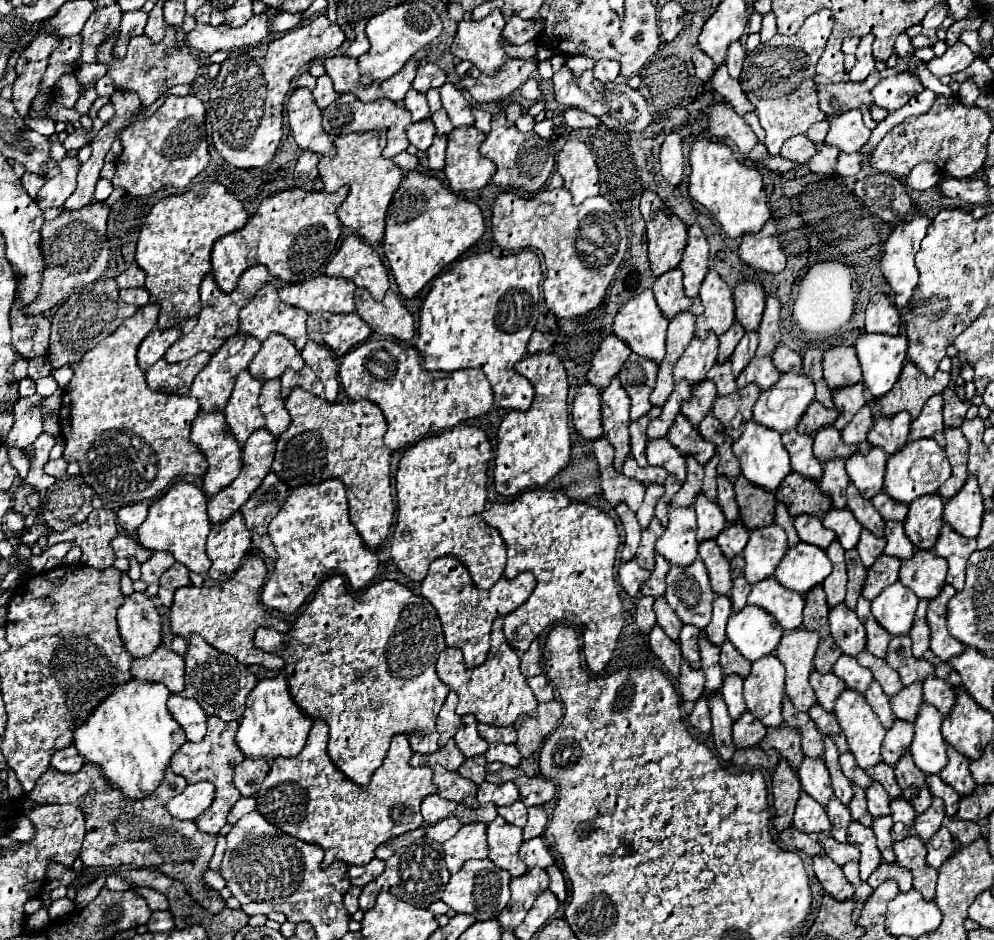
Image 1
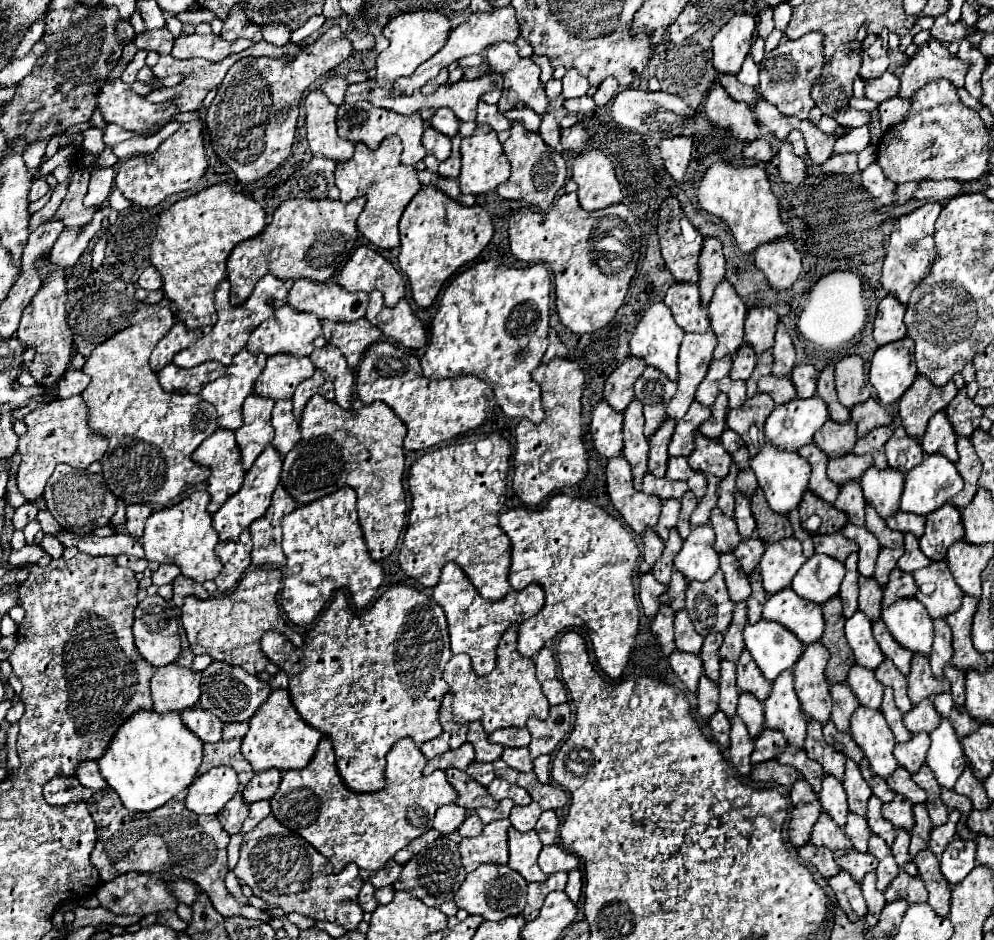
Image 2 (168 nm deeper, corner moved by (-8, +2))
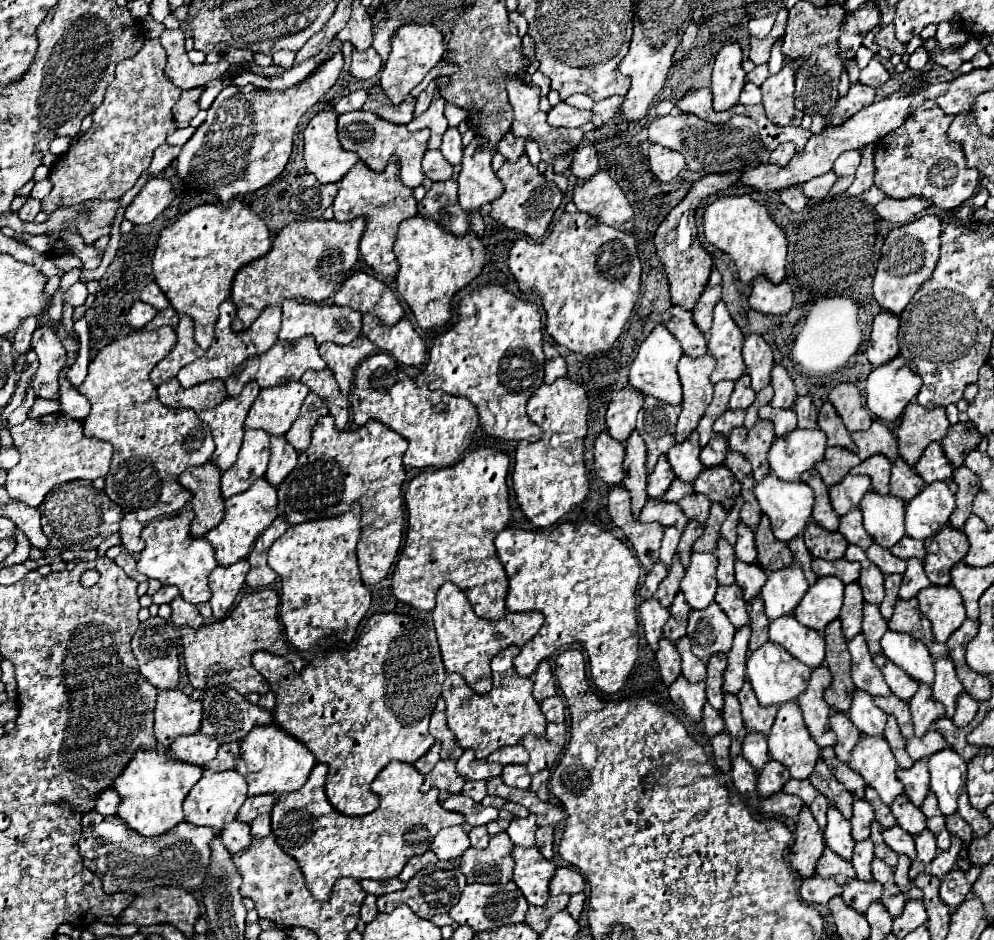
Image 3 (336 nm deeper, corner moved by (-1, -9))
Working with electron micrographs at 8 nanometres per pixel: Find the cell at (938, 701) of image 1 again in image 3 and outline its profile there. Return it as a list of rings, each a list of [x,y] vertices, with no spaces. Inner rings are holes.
[[[942,717],[942,719],[938,719],[938,721],[934,723],[934,729],[944,735],[948,747],[952,747],[956,753],[960,753],[966,761],[970,761],[970,759],[978,753],[978,749],[976,749],[974,745],[968,745],[968,743],[966,743],[966,735],[968,735],[974,727],[976,727],[976,725],[970,723],[968,727],[958,729],[958,727],[952,723],[952,719],[948,719],[948,717]]]

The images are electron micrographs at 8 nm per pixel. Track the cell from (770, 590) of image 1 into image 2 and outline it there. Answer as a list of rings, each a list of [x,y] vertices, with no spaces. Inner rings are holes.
[[[783,588],[783,592],[775,592],[767,596],[763,604],[763,618],[783,624],[803,644],[817,642],[825,628],[821,606],[803,600],[791,588]]]

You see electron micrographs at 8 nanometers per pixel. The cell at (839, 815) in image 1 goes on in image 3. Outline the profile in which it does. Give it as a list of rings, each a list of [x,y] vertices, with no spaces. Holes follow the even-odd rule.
[[[870,839],[856,843],[852,865],[854,865],[860,881],[872,881],[872,869],[870,869],[872,859],[874,859],[874,843]]]

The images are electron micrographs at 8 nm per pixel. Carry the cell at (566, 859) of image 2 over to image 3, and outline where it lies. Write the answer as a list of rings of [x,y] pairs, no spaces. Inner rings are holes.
[[[558,867],[550,881],[550,895],[582,893],[584,885],[586,885],[586,881],[578,871],[574,871],[570,867]]]

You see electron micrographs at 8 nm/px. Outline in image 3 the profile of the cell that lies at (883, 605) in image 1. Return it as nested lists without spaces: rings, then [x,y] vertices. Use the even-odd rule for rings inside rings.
[[[886,631],[882,637],[882,653],[892,663],[902,667],[912,679],[932,687],[934,659],[928,653],[928,649],[924,647],[924,643],[920,643],[912,635]]]

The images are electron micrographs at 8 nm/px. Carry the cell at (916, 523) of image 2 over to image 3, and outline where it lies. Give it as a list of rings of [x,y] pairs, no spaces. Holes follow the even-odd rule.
[[[904,537],[900,543],[896,543],[894,549],[892,549],[892,553],[894,553],[896,557],[900,557],[900,559],[908,559],[908,557],[910,557],[910,559],[916,557],[916,559],[920,559],[920,561],[926,559],[924,543],[922,543],[922,541],[916,541],[916,539],[910,539],[910,537]]]

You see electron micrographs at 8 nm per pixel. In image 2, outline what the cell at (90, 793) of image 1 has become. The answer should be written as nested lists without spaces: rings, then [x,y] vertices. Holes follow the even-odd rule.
[[[55,776],[51,778],[45,788],[43,796],[49,804],[69,804],[69,802],[87,802],[89,812],[97,826],[97,844],[91,852],[91,862],[99,870],[101,882],[109,882],[119,874],[125,872],[163,872],[171,878],[185,878],[195,882],[211,900],[213,908],[221,916],[247,916],[269,922],[269,916],[261,910],[241,904],[225,886],[227,874],[227,844],[229,834],[221,828],[215,816],[197,816],[189,812],[183,804],[187,790],[179,792],[179,796],[171,798],[163,808],[155,812],[139,812],[131,816],[123,804],[119,804],[119,796],[105,788],[103,792],[91,792],[83,788],[75,776]]]

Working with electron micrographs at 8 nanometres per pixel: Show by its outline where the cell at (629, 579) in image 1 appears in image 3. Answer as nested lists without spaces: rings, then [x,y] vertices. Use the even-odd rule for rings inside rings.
[[[648,599],[640,605],[640,617],[644,625],[644,635],[652,651],[658,651],[658,641],[662,639],[662,627],[666,625],[670,611],[660,605],[658,599]]]

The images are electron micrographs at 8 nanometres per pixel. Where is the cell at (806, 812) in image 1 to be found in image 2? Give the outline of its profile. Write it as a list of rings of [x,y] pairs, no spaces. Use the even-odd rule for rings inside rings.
[[[821,812],[815,830],[811,832],[811,844],[815,846],[825,846],[829,850],[849,850],[853,848],[851,840],[845,836],[845,832],[827,816],[827,812]]]

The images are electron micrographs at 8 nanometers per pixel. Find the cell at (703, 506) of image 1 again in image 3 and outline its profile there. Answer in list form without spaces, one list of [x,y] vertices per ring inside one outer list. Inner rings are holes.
[[[720,537],[718,547],[716,547],[716,555],[718,555],[718,583],[720,585],[736,583],[736,579],[734,579],[734,561],[736,561],[734,547],[726,539]]]

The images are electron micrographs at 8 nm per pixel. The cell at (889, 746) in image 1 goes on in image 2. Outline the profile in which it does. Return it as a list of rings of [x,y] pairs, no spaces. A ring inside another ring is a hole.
[[[919,732],[919,736],[911,736],[911,740],[905,744],[897,742],[893,754],[895,754],[899,766],[903,766],[911,774],[915,774],[921,768],[921,764],[925,762],[927,750],[929,750],[929,734]]]

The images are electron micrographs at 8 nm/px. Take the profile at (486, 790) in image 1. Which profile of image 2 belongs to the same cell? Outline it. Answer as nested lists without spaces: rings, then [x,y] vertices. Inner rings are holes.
[[[495,778],[489,786],[487,786],[487,792],[497,800],[497,802],[501,802],[503,798],[507,798],[507,792],[509,792],[509,788],[511,788],[511,784],[507,782],[507,780],[501,780],[501,778]]]

